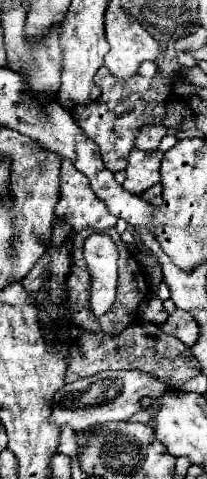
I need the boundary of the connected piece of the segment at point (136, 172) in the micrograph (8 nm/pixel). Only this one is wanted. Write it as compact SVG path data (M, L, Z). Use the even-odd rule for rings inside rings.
M133 149L129 155L129 165L125 169L127 179L123 183L123 189L129 193L141 195L145 189L157 185L161 181L159 167L161 167L163 153L161 151L141 151Z

